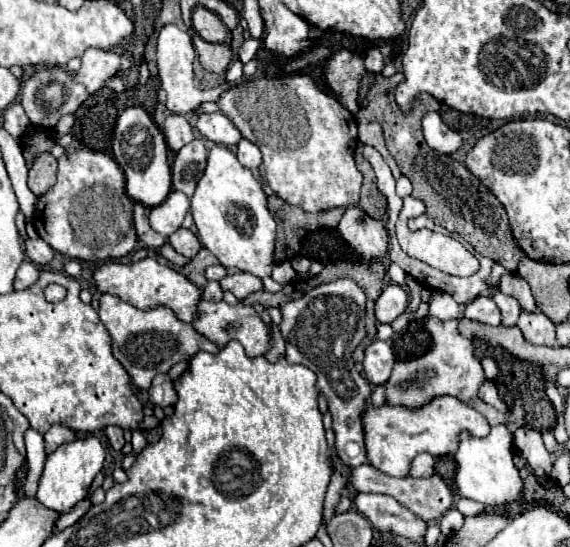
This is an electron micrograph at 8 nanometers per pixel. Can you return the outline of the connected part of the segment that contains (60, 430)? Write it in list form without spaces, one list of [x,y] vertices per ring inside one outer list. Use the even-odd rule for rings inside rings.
[[[54,424],[54,426],[44,434],[44,440],[46,440],[46,452],[52,454],[60,444],[74,440],[74,430],[70,430],[70,428],[64,426],[64,424]]]

